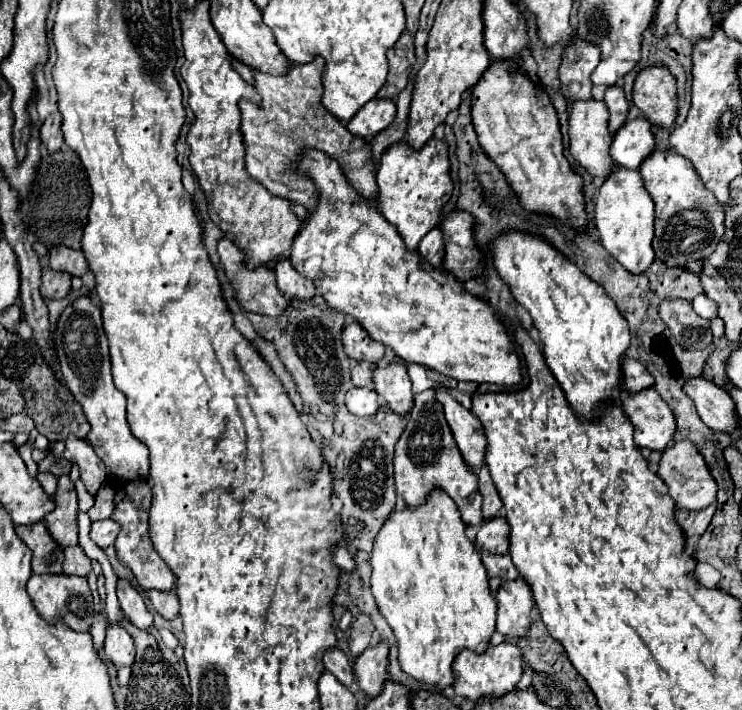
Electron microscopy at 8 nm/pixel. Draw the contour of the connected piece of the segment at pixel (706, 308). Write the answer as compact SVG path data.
M699 294L699 296L693 300L693 308L695 308L697 314L701 314L701 316L707 318L707 320L717 318L717 304L713 304L713 300L709 300L705 294Z

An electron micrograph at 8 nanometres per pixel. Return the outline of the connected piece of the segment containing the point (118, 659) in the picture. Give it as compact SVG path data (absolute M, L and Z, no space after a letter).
M119 626L107 628L105 654L107 654L107 660L115 664L115 668L125 668L135 662L135 644L127 634L127 630Z

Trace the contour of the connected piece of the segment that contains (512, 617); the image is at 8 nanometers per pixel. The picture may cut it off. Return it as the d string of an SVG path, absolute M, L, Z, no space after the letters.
M523 578L503 582L497 590L497 632L503 636L525 636L529 632L529 610L533 606L531 588Z

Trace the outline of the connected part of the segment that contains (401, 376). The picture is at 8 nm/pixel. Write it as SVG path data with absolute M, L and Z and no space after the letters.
M403 362L377 368L377 372L373 374L373 384L375 384L375 392L385 400L385 404L397 416L409 414L413 406L413 390Z

